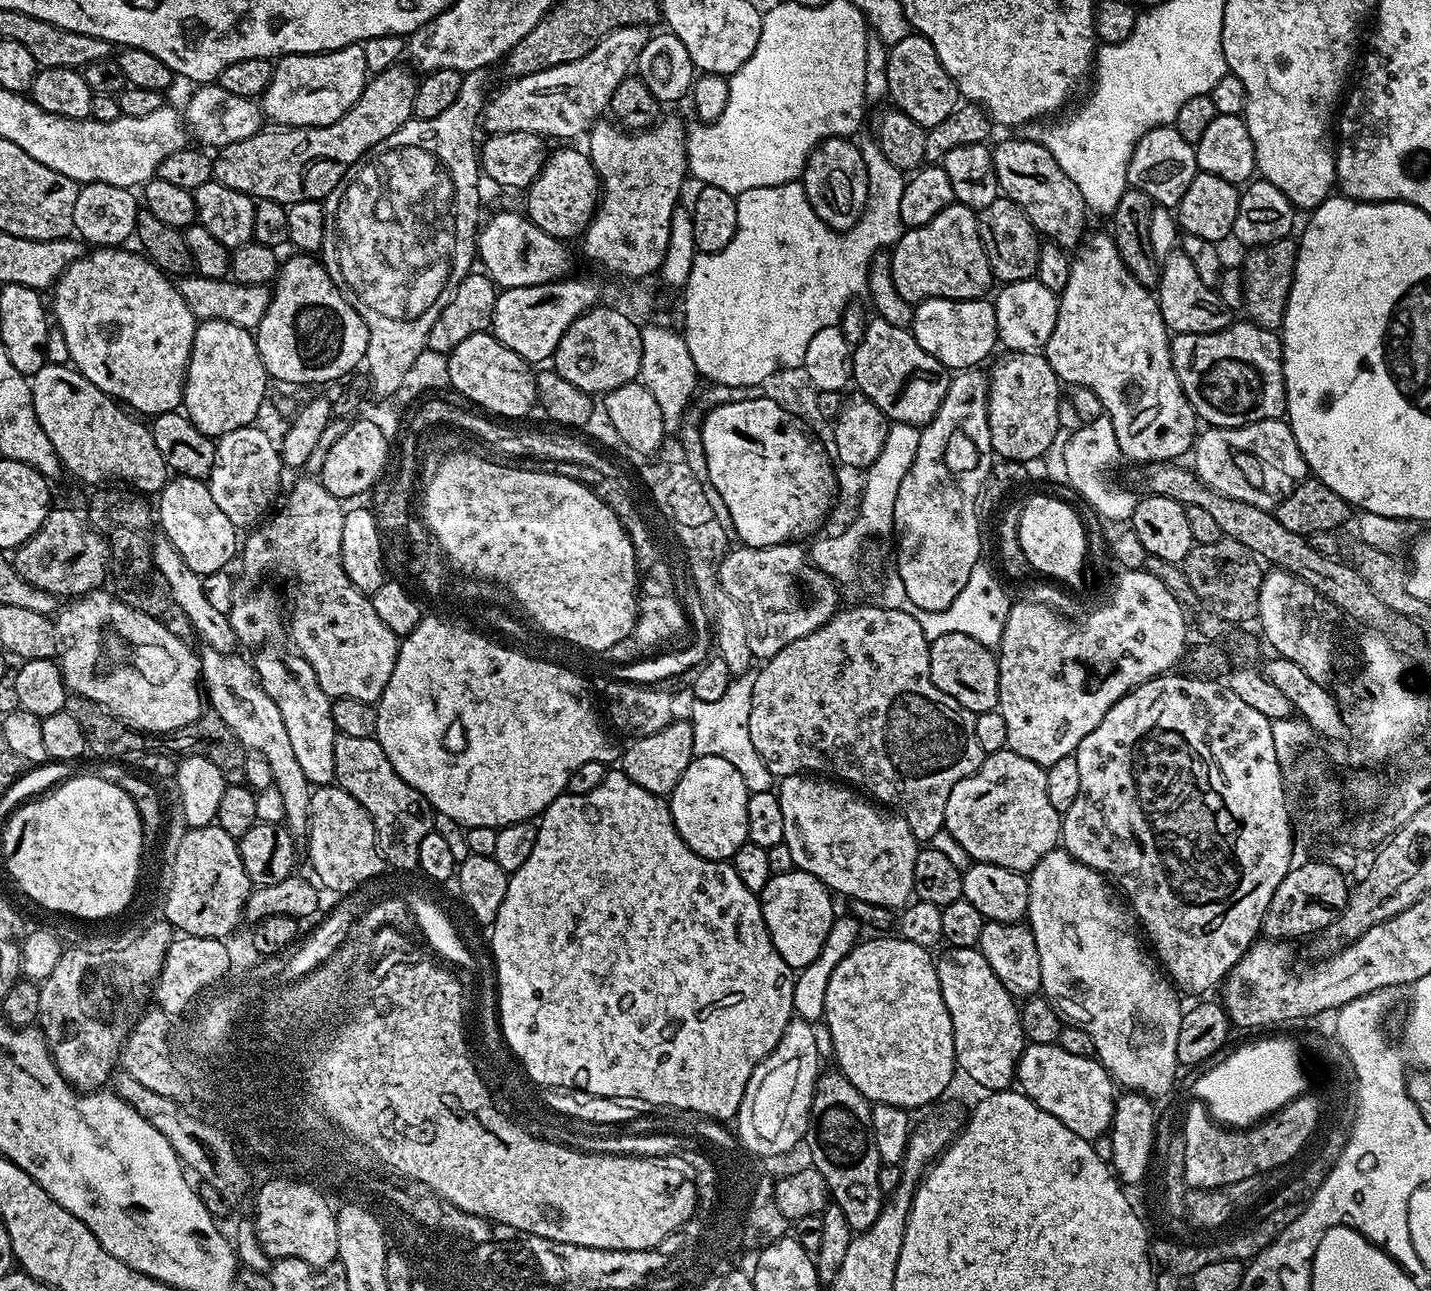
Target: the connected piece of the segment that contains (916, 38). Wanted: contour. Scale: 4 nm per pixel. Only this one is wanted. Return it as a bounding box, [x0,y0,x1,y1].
[886,34,961,130]

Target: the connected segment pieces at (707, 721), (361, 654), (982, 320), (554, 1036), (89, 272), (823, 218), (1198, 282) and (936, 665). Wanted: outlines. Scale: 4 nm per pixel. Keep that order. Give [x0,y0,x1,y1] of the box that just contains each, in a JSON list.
[[690,674,774,792],[238,475,400,704],[912,298,998,370],[490,770,794,1122],[50,246,198,418],[802,138,868,230],[1154,246,1233,334],[928,634,1000,714]]

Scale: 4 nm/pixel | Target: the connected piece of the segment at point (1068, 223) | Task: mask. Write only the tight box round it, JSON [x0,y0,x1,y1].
[992,138,1086,250]

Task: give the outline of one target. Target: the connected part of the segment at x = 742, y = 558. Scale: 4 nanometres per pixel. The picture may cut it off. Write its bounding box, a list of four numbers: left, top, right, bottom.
[719,542,838,662]

